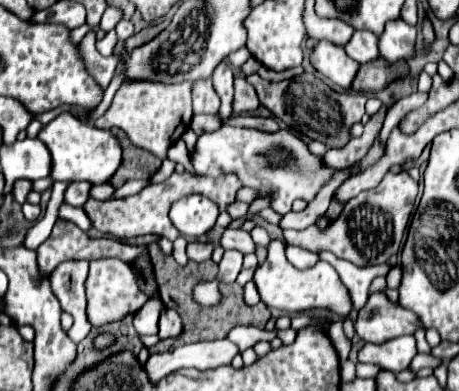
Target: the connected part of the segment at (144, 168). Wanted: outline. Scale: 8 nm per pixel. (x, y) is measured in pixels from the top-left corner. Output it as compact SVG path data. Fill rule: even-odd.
M112 128L112 134L116 134L116 138L120 140L122 144L122 150L124 150L124 160L122 160L122 166L118 168L118 172L114 174L114 178L110 180L116 188L122 186L124 182L128 180L136 180L136 178L150 178L154 176L162 162L158 158L154 158L154 154L150 154L148 150L142 150L138 146L134 146L126 134L122 134L122 130L118 128Z

